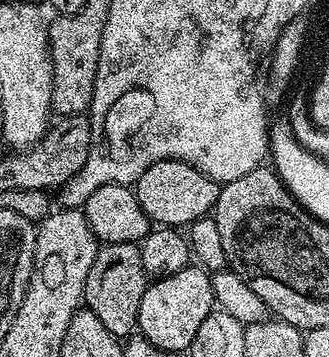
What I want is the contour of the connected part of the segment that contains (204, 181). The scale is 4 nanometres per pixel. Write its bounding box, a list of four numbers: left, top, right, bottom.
[134,160,218,228]

